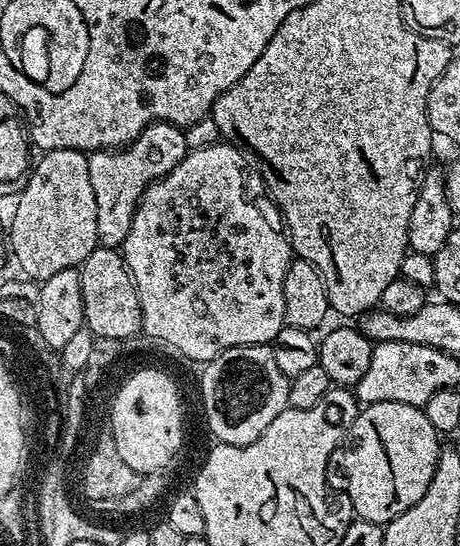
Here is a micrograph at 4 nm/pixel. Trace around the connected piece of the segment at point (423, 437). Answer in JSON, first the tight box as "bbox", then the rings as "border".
{"bbox":[345,402,443,522],"border":[[[371,402],[358,413],[349,429],[345,450],[345,486],[353,513],[363,522],[395,520],[427,492],[443,449],[424,409],[398,402]]]}

